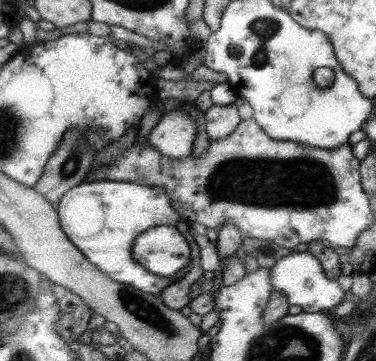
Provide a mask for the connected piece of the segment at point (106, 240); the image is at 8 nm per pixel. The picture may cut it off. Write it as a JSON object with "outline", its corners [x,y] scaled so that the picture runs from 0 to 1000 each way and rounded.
{"outline":[[[218,501],[165,543],[152,587],[165,640],[186,659],[186,670],[255,745],[303,778],[415,820],[447,787],[479,778],[508,745],[497,734],[460,773],[420,767],[351,712],[356,659],[370,645],[423,623],[468,629],[471,612],[489,612],[439,524],[423,512],[367,512],[340,501]]]}

